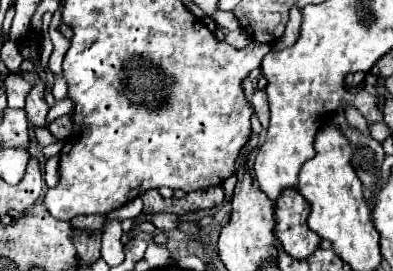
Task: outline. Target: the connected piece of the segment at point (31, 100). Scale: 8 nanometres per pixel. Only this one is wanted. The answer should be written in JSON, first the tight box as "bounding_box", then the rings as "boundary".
{"bounding_box":[24,80,48,126],"boundary":[[[38,80],[26,96],[26,108],[24,110],[26,110],[28,122],[32,126],[44,126],[44,120],[46,120],[48,106],[44,100],[44,88],[46,88],[46,84],[42,80]]]}

